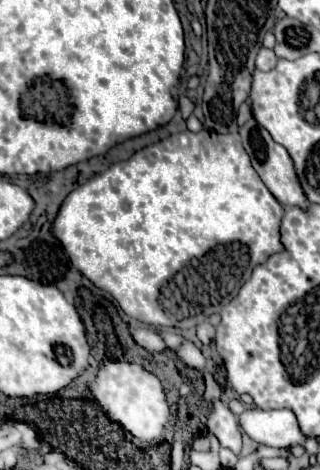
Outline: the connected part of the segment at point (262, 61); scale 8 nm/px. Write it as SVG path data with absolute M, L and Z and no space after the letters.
M263 47L263 49L257 53L255 67L257 67L259 71L271 71L275 65L277 65L277 57L275 57L275 53L273 53L271 49L265 49L265 47Z

